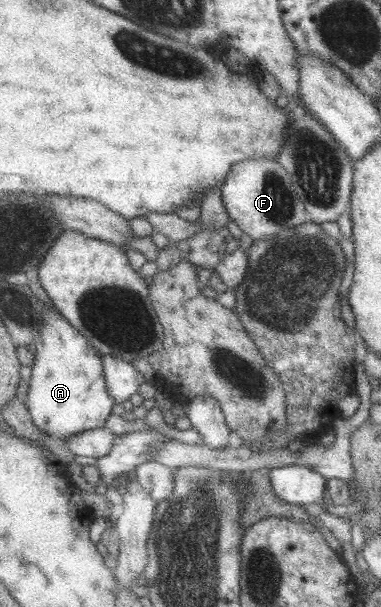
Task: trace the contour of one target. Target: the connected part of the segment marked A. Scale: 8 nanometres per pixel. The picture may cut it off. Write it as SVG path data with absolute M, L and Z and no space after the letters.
M44 306L43 325L33 352L33 375L28 382L26 406L35 426L64 441L75 434L106 427L117 400L109 393L102 353L56 306L51 309Z

